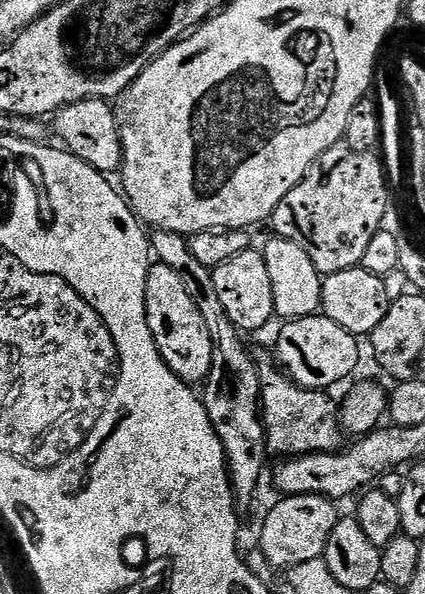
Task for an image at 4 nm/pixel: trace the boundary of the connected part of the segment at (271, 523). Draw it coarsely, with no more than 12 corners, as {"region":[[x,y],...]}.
{"region":[[290,494],[270,508],[261,550],[282,572],[324,559],[338,503]]}

